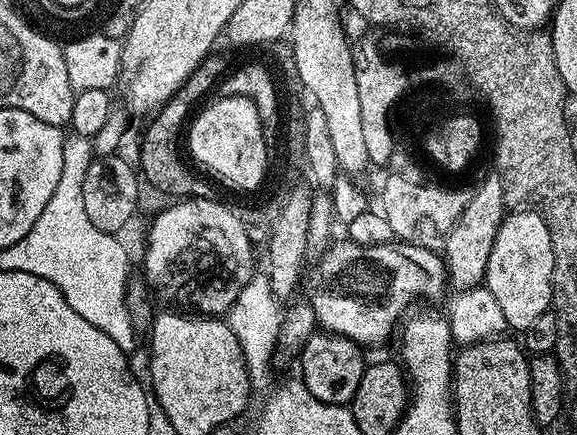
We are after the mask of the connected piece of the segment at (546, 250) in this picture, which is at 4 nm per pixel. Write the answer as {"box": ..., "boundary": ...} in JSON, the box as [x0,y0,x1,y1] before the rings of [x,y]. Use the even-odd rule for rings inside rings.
{"box":[485,209,553,332],"boundary":[[[515,209],[504,218],[489,253],[485,286],[505,313],[508,328],[523,332],[541,313],[551,310],[553,245],[547,223],[534,209]]]}

